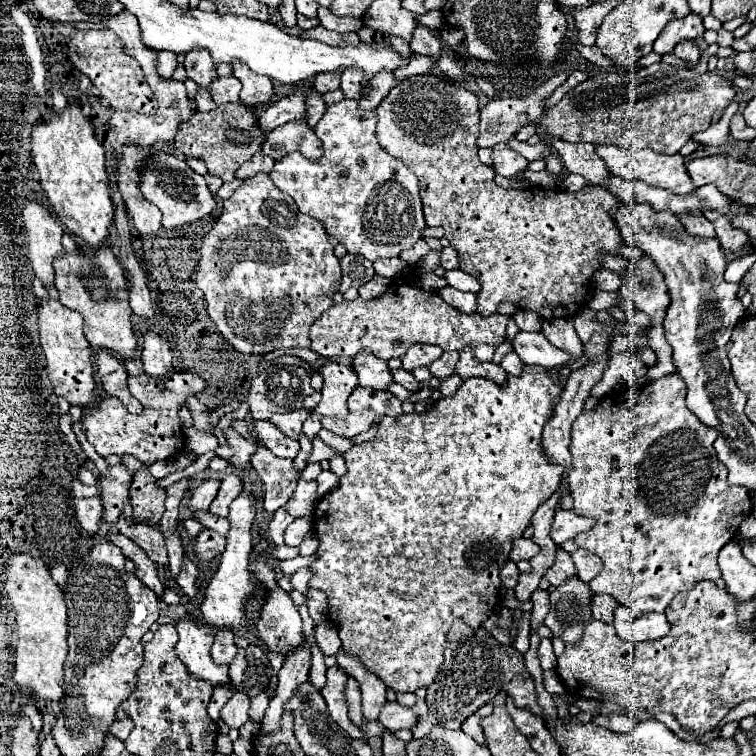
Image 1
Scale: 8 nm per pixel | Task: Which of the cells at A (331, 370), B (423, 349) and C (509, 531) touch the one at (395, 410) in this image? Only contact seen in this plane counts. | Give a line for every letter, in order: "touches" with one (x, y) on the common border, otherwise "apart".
A: touches (347, 407)
B: apart
C: touches (390, 416)

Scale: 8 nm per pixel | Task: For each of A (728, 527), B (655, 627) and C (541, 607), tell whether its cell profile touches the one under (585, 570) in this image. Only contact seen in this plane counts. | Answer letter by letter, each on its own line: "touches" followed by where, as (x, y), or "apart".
A: touches (599, 557)
B: apart
C: apart

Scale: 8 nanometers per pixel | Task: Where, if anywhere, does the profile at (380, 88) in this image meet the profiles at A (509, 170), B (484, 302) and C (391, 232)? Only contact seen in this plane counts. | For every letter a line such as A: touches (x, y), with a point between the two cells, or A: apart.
A: apart
B: touches (385, 96)
C: touches (358, 105)

